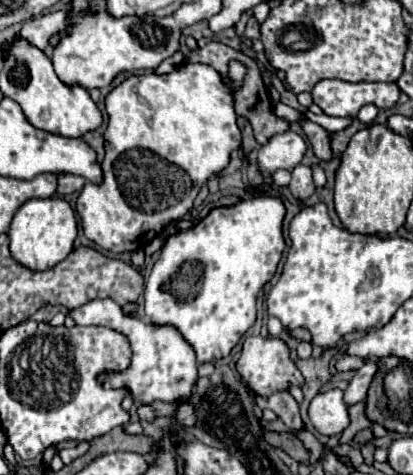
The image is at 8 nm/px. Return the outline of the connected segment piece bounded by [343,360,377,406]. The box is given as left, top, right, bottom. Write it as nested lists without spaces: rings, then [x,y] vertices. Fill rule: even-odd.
[[[367,360],[353,376],[353,380],[349,382],[347,390],[345,390],[345,404],[353,406],[357,402],[363,402],[367,398],[367,390],[369,390],[369,382],[373,378],[373,374],[377,372],[377,362],[375,360]]]

